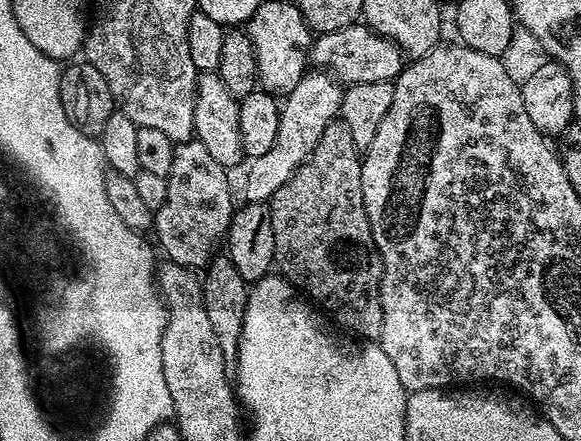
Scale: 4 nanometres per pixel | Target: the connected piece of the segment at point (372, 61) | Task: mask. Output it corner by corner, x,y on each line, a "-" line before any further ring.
365,24
345,26
336,32
317,35
310,47
309,65
315,71
334,75
339,83
355,86
373,82
393,82
404,65
398,45

